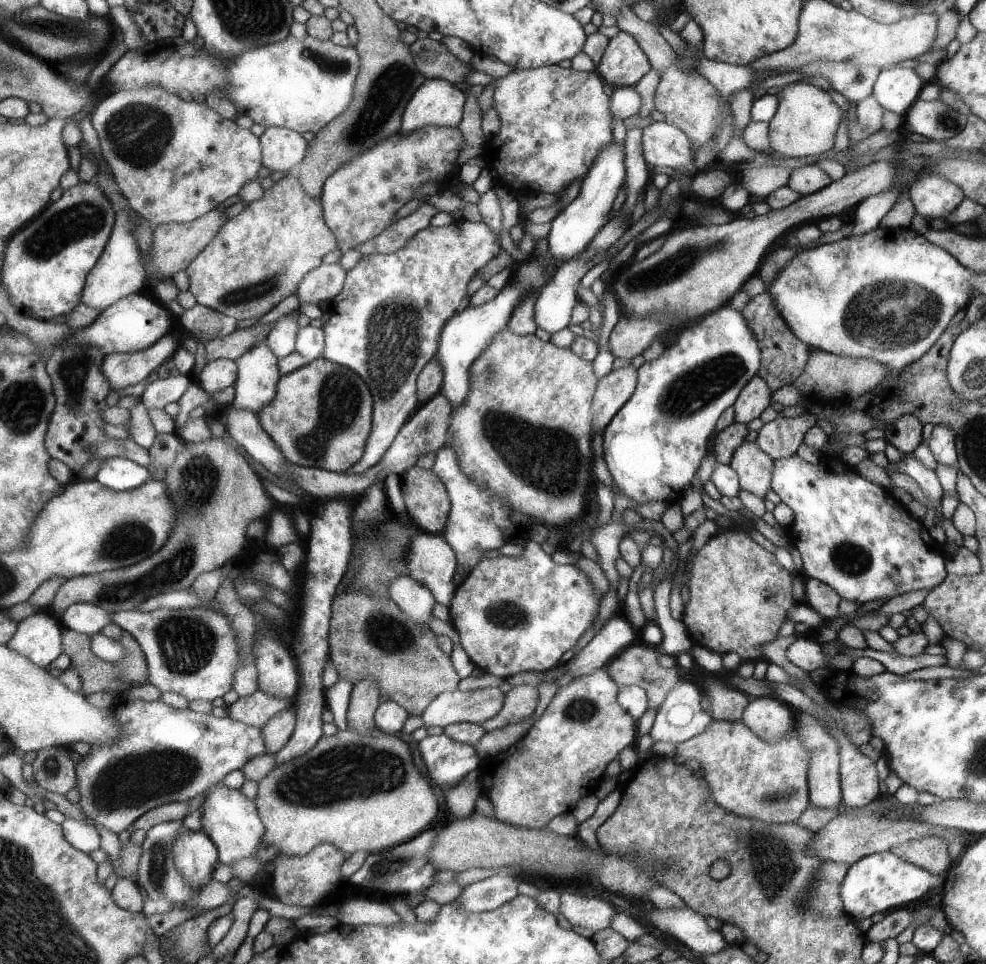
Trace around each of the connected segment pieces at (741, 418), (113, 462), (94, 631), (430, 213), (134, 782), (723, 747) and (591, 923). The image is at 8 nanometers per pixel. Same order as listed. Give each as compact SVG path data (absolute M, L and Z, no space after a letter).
M758 374L741 390L740 398L734 403L735 421L747 425L758 418L770 404L772 389Z
M110 457L96 479L114 490L123 491L139 487L150 478L150 471L145 466L122 457Z
M91 602L73 604L62 616L63 624L89 635L98 635L108 624L114 622L114 612Z
M422 201L416 212L399 219L386 231L366 243L362 243L356 250L363 255L383 254L387 255L402 248L406 242L410 241L417 232L424 230L430 225L431 218L438 212L435 206Z
M138 699L134 701L125 701L121 702L118 705L112 706L112 708L115 708L115 716L121 723L121 726L123 727L123 731L121 732L121 735L117 738L117 743L111 744L111 745L98 745L98 746L92 746L90 749L90 752L87 755L82 756L82 760L78 763L77 766L77 771L78 771L78 776L79 776L79 790L81 793L81 800L80 800L80 806L83 808L83 811L92 819L95 820L96 824L101 824L106 828L109 828L112 832L118 833L119 835L121 834L122 831L126 830L130 824L132 824L139 816L142 816L145 812L148 812L152 808L156 808L168 803L179 803L180 801L190 801L193 799L195 796L198 796L198 794L206 793L212 786L217 785L218 783L221 782L222 779L225 778L226 775L229 774L230 771L236 770L236 769L241 769L246 763L248 759L252 759L255 756L268 753L263 741L263 736L262 736L262 731L261 728L258 727L251 727L250 725L244 724L243 722L240 721L235 721L232 720L228 715L226 717L218 717L214 718L214 715L212 714L196 714L196 712L192 712L192 710L188 710L188 707L185 709L175 709L172 706L169 706L168 704L164 704L161 699L154 699L153 701L145 701L143 699Z
M713 720L699 735L677 744L675 754L700 762L700 774L709 782L712 796L731 813L767 823L792 823L811 804L808 794L809 753L798 738L796 726L780 743L769 743L741 721Z
M568 891L561 893L559 910L574 927L593 929L594 933L610 927L618 914L606 900L587 898Z

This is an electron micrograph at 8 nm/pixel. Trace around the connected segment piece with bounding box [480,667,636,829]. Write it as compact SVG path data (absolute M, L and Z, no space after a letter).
M605 667L589 675L574 677L570 684L557 688L544 714L519 741L508 750L480 760L484 794L492 801L494 817L498 821L527 829L544 829L556 815L566 813L578 796L596 790L598 782L605 776L606 764L618 757L623 748L634 745L636 740L636 722L618 704L618 694L620 685Z

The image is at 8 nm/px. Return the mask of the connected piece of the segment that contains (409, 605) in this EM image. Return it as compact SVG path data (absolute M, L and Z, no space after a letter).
M410 576L396 577L389 582L389 596L417 623L428 625L435 598L432 593Z

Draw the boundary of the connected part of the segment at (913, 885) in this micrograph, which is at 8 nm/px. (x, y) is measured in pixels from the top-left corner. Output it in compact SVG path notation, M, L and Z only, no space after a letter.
M880 851L869 854L864 859L857 860L849 866L848 874L841 884L841 899L843 909L857 921L878 913L886 913L890 908L922 900L926 894L935 889L942 892L947 879L947 871L935 875L926 869L914 866L892 851Z

